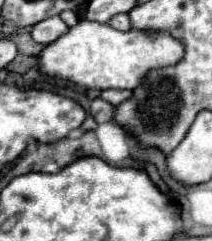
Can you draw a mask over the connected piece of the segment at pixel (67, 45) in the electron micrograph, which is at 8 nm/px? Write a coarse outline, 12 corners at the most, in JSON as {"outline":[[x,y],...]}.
{"outline":[[79,21],[37,71],[83,89],[135,89],[181,59],[167,33]]}

